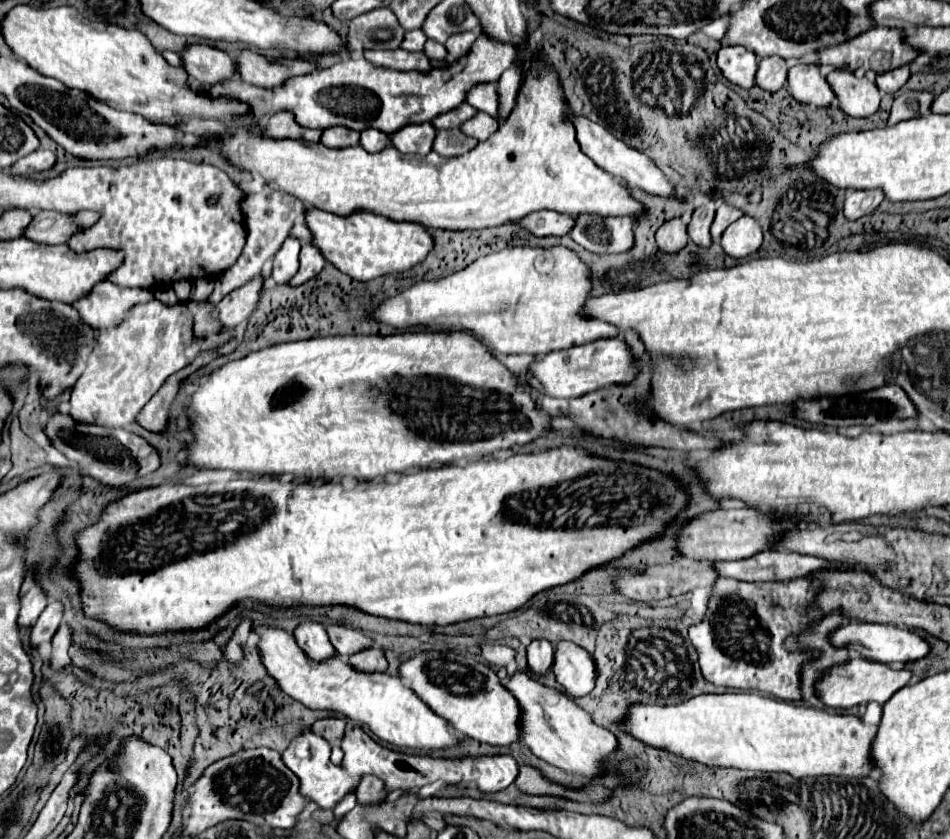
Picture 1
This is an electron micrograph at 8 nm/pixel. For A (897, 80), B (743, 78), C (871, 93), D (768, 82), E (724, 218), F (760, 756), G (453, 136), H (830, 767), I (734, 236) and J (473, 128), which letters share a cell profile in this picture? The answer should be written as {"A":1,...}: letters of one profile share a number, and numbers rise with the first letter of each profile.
{"A":1,"B":2,"C":3,"D":4,"E":5,"F":6,"G":7,"H":6,"I":8,"J":9}

